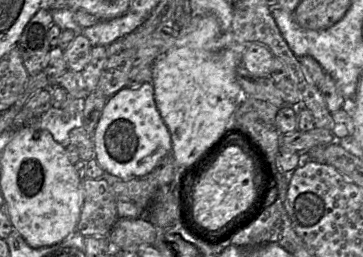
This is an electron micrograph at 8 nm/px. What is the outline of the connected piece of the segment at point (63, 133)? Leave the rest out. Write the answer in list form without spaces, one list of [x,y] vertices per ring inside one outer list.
[[[51,107],[47,112],[24,126],[48,130],[54,139],[66,148],[70,143],[70,130],[83,126],[83,111],[78,111],[73,118],[69,118],[60,108]]]

